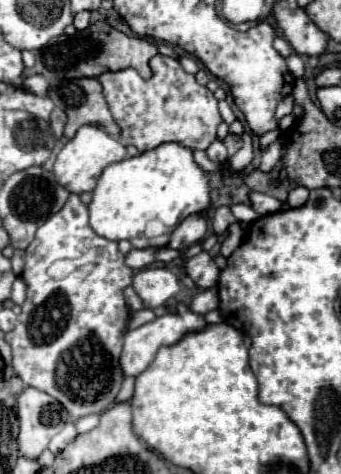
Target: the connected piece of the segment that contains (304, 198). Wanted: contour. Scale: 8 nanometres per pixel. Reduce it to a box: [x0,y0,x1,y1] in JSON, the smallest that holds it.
[286,186,310,208]

